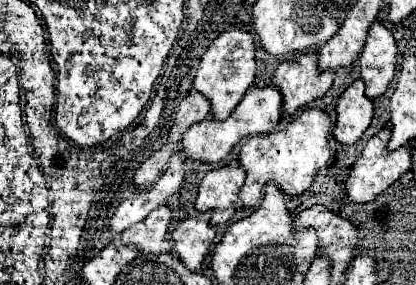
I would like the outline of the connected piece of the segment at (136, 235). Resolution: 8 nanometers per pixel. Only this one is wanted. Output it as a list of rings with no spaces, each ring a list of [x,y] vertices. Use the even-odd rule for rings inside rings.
[[[158,207],[154,209],[144,221],[128,227],[122,233],[122,243],[124,245],[136,245],[140,253],[152,253],[152,255],[162,255],[172,251],[172,241],[166,241],[168,225],[170,225],[170,209],[168,207]]]

